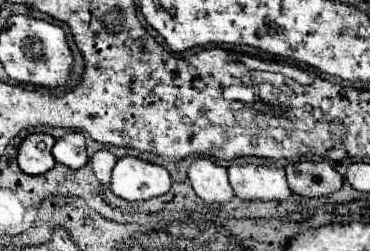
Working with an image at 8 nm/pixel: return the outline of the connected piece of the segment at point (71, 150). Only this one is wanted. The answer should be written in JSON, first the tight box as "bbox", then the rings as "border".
{"bbox":[53,132,87,168],"border":[[[71,132],[61,136],[53,146],[53,158],[69,168],[83,168],[87,162],[85,138],[79,132]]]}

